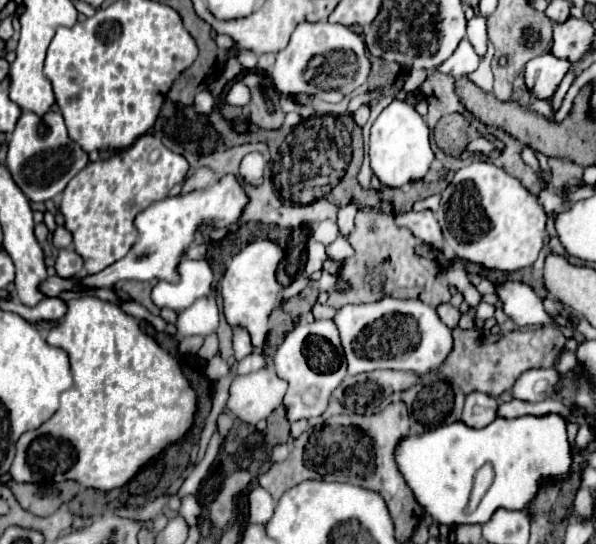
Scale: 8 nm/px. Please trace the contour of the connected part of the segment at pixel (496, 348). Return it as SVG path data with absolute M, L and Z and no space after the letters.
M460 327L452 329L454 331L454 347L448 353L446 361L436 369L440 375L446 375L450 379L454 379L456 383L460 383L462 391L474 393L486 393L494 399L498 399L504 391L512 389L516 379L528 371L528 369L542 369L542 367L552 367L556 363L556 359L562 355L564 351L564 343L566 337L562 335L562 331L558 327L540 327L536 331L508 331L508 333L500 333L496 337L500 339L486 339L484 343L478 343L476 337L476 329L464 331Z

